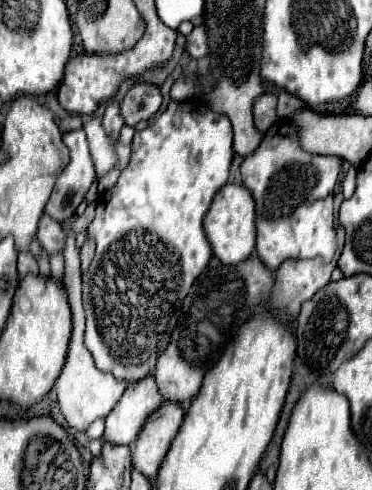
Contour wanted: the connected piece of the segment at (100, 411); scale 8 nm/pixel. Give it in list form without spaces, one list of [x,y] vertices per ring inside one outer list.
[[[72,220],[62,222],[62,230],[66,234],[66,244],[64,244],[64,286],[68,292],[68,300],[72,306],[72,340],[68,346],[68,356],[66,356],[66,364],[56,380],[56,390],[58,390],[58,404],[60,410],[68,422],[70,428],[78,430],[78,432],[86,432],[88,426],[98,420],[98,418],[106,418],[108,412],[116,406],[116,402],[120,400],[120,396],[126,390],[126,382],[116,380],[110,372],[102,372],[96,368],[92,354],[88,352],[88,348],[84,346],[84,308],[82,308],[82,280],[80,280],[80,256],[78,256],[78,248],[74,242],[74,230],[72,230]]]

